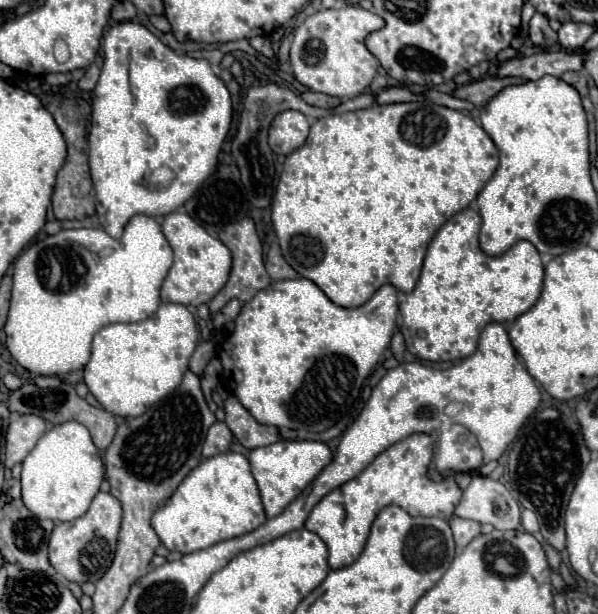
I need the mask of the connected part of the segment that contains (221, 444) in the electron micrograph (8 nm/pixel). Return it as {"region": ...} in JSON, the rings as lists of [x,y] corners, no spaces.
{"region":[[[215,423],[209,433],[207,433],[207,439],[205,439],[205,457],[211,457],[211,455],[217,455],[217,453],[223,453],[229,449],[229,443],[231,443],[233,435],[229,431],[229,427],[225,423]]]}

